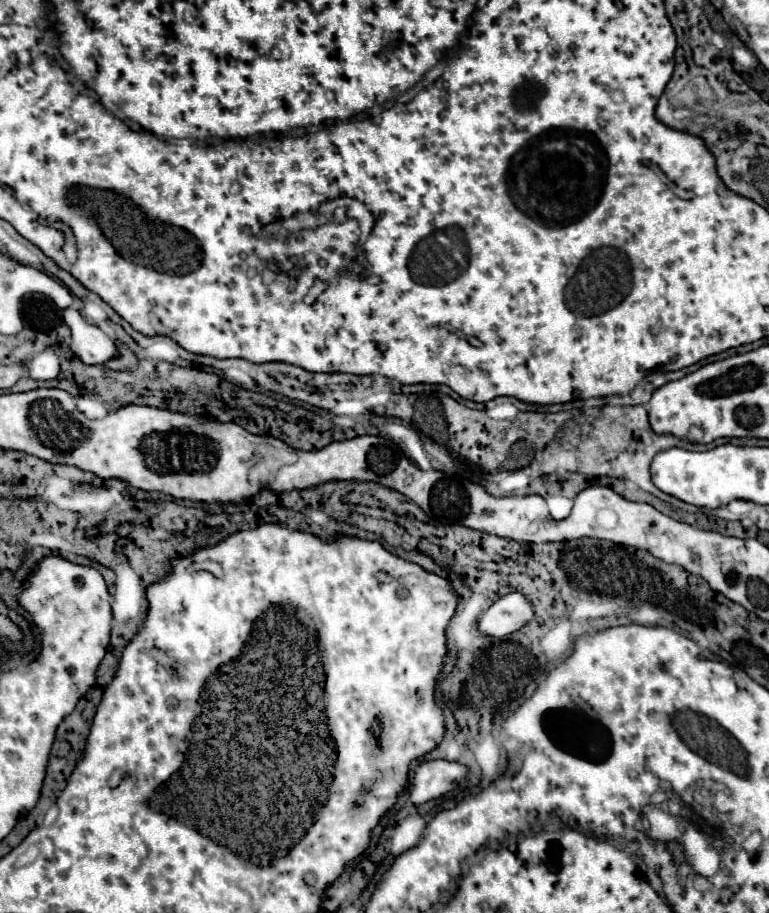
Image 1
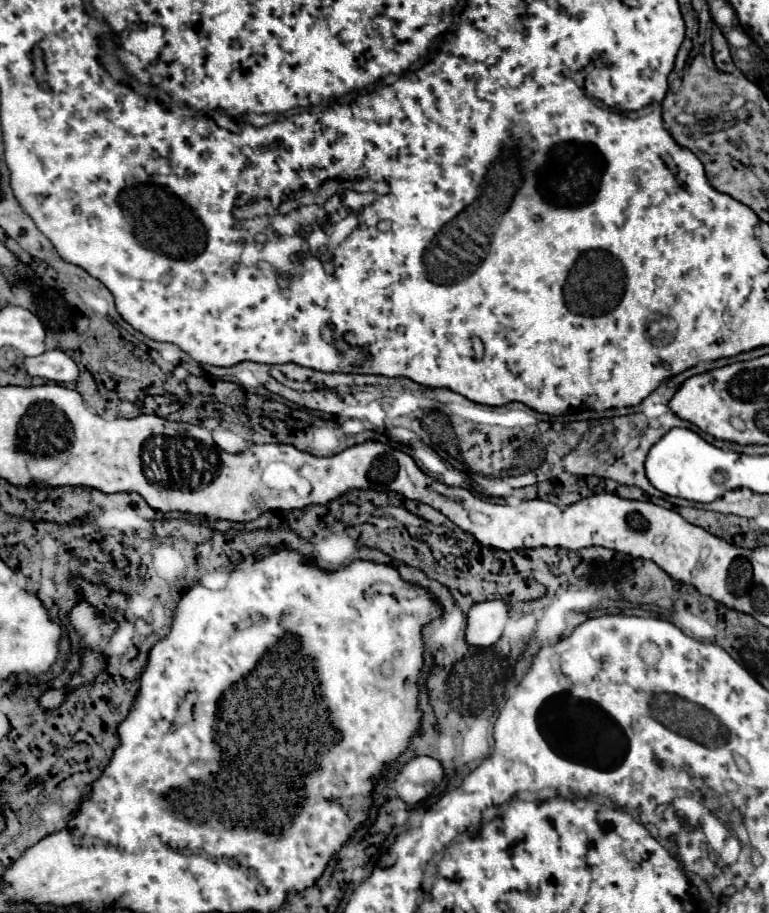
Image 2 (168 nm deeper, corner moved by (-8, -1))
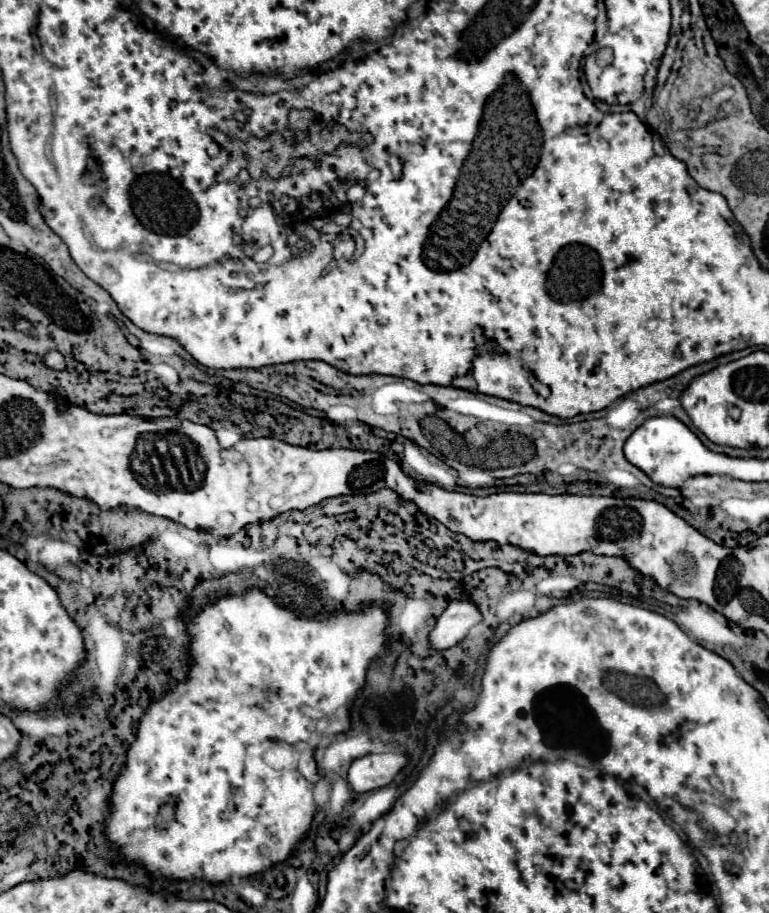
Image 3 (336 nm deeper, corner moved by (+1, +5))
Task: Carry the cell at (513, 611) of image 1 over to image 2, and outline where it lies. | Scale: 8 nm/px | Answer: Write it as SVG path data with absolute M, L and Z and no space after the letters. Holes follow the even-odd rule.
M504 601L474 603L466 621L466 643L472 647L488 647L496 643L504 631L510 609Z

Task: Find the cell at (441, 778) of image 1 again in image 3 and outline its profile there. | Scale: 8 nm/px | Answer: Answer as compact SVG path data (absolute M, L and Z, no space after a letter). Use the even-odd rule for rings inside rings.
M391 751L381 755L365 755L355 759L349 767L349 783L357 793L369 793L389 785L395 775L405 769L409 755L403 751Z

